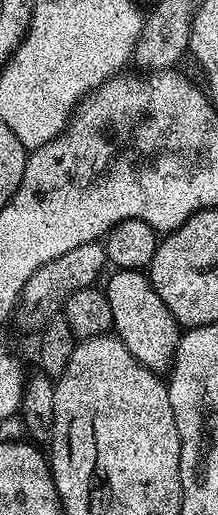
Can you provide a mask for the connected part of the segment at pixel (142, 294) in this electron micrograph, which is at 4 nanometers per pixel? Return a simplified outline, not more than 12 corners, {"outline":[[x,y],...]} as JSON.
{"outline":[[136,269],[104,284],[112,329],[153,373],[174,364],[178,320]]}

